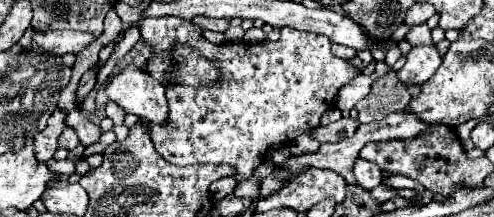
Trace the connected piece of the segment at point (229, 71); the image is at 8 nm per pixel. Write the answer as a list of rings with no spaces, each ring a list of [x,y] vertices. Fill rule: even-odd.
[[[145,17],[143,21],[139,21],[139,29],[141,29],[141,37],[147,43],[151,43],[147,73],[165,87],[167,101],[169,101],[169,117],[165,123],[143,121],[157,153],[173,165],[227,163],[235,169],[235,175],[233,175],[235,181],[249,179],[253,169],[265,161],[267,151],[275,143],[291,143],[295,137],[299,137],[307,129],[319,127],[321,115],[333,107],[339,89],[347,85],[353,77],[361,75],[361,71],[353,63],[333,57],[331,41],[327,41],[327,37],[311,33],[311,31],[283,27],[281,39],[275,43],[273,41],[263,41],[263,43],[239,41],[239,43],[213,45],[201,35],[201,29],[197,25],[193,25],[191,21],[183,21],[181,17]],[[183,45],[191,47],[193,51],[197,51],[201,57],[205,57],[209,63],[213,63],[219,69],[219,81],[215,85],[191,87],[187,83],[169,81],[169,77],[179,67],[179,63],[173,57],[173,51]]]

